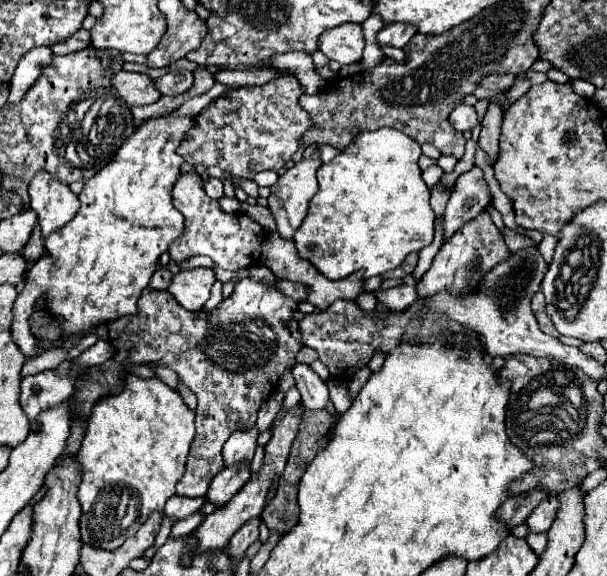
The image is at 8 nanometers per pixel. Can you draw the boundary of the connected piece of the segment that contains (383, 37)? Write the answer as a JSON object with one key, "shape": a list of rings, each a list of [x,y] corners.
{"shape":[[[395,24],[395,26],[385,26],[379,34],[377,34],[377,44],[379,46],[395,46],[395,48],[405,48],[405,44],[413,38],[415,34],[415,26],[403,26],[403,24]]]}

